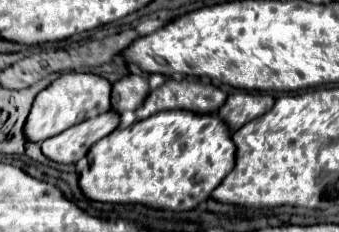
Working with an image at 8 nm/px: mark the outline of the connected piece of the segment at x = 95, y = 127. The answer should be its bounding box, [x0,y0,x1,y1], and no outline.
[41,111,119,163]

